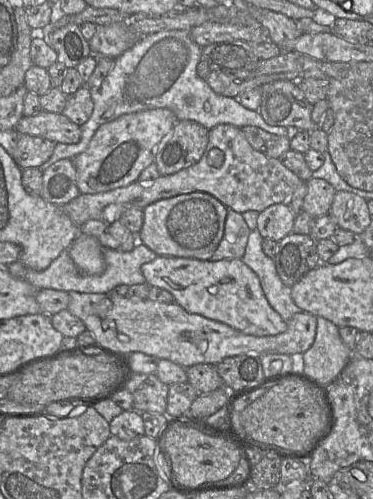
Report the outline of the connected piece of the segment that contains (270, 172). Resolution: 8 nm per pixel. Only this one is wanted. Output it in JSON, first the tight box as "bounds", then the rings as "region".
{"bounds":[62,124,302,227],"region":[[[218,124],[209,130],[206,150],[196,164],[174,174],[161,175],[151,183],[136,181],[125,187],[119,187],[106,192],[95,194],[80,193],[76,198],[63,205],[62,209],[69,216],[71,221],[79,227],[86,221],[92,219],[112,223],[119,220],[122,214],[128,209],[144,209],[149,204],[161,199],[202,191],[211,194],[228,209],[233,209],[236,212],[243,213],[249,210],[261,212],[273,204],[286,203],[301,183],[302,180],[287,169],[278,158],[268,157],[260,151],[255,150],[247,141],[241,128],[231,124]]]}

